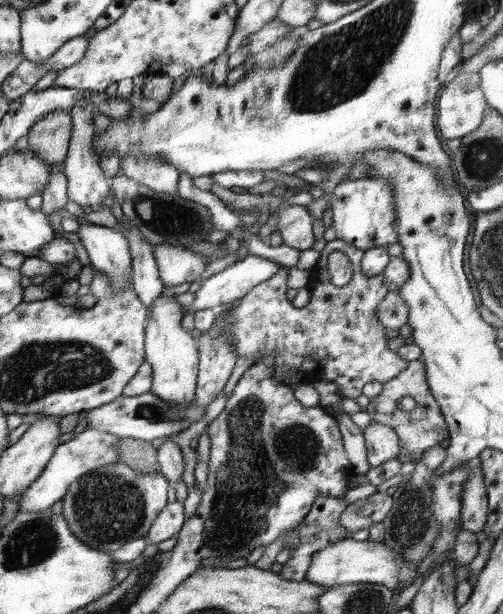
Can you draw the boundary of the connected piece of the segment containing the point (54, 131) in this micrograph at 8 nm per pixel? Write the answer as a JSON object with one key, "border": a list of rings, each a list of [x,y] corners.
{"border":[[[53,111],[29,129],[28,150],[45,163],[62,164],[67,158],[72,118],[67,111]]]}

